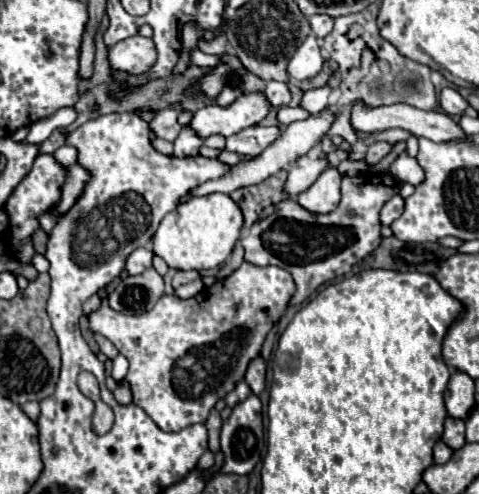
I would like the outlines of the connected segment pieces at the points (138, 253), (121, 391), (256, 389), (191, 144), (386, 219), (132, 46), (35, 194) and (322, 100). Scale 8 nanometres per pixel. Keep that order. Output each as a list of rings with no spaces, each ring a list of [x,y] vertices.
[[[137,248],[133,250],[133,254],[129,254],[127,258],[127,272],[133,276],[133,274],[141,274],[141,270],[147,270],[151,266],[151,258],[153,258],[153,252],[147,250],[147,248]]]
[[[119,382],[117,388],[115,388],[115,392],[113,392],[113,396],[115,396],[115,400],[117,400],[119,404],[131,404],[129,384],[127,384],[127,382]]]
[[[261,356],[255,358],[255,360],[249,364],[247,374],[245,374],[245,382],[249,384],[249,388],[251,388],[251,392],[253,392],[255,396],[259,396],[259,394],[263,392],[263,388],[265,388],[265,362],[263,362]]]
[[[189,128],[181,130],[181,158],[197,156],[201,144],[203,144],[201,138],[197,138],[197,134],[193,134],[193,130],[189,130]]]
[[[397,194],[393,196],[389,202],[385,202],[385,206],[381,208],[381,224],[391,224],[393,220],[397,220],[403,214],[405,208],[405,200]]]
[[[131,36],[109,48],[109,66],[125,74],[143,74],[153,68],[157,50],[151,38]]]
[[[37,154],[31,172],[17,184],[17,188],[7,198],[3,210],[9,218],[9,228],[3,236],[9,236],[9,238],[1,238],[1,240],[3,240],[9,256],[15,258],[21,266],[31,264],[31,258],[35,256],[31,236],[39,230],[39,216],[43,216],[45,212],[49,212],[53,206],[59,204],[61,186],[65,182],[65,178],[67,178],[67,168],[63,164],[59,164],[53,154]]]
[[[325,86],[325,88],[317,88],[317,90],[307,90],[301,98],[301,108],[307,110],[307,112],[317,112],[317,110],[323,110],[327,106],[327,98],[331,94],[331,88]]]

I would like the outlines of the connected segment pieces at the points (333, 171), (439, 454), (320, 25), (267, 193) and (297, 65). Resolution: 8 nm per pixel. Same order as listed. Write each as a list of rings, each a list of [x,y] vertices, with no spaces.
[[[327,168],[311,188],[307,188],[297,196],[297,202],[301,202],[305,210],[315,214],[333,212],[341,200],[339,194],[341,178],[343,176],[337,172],[337,168]]]
[[[439,440],[433,448],[433,462],[435,464],[445,464],[451,458],[451,454],[453,454],[453,450],[449,446],[445,446],[445,442]]]
[[[315,14],[315,16],[309,18],[309,22],[311,22],[313,34],[317,38],[325,38],[333,30],[333,18],[327,16],[327,14]]]
[[[279,170],[277,174],[269,176],[267,180],[255,184],[255,186],[247,186],[247,188],[239,188],[239,190],[233,190],[233,194],[229,194],[237,204],[239,208],[243,210],[243,216],[245,216],[245,226],[243,226],[243,234],[249,230],[249,226],[259,218],[261,210],[271,206],[271,204],[277,204],[281,200],[287,200],[291,198],[283,186],[285,186],[285,180],[287,180],[287,170]]]
[[[309,36],[309,38],[297,48],[297,52],[293,54],[293,58],[289,60],[287,74],[289,74],[293,80],[301,82],[301,80],[307,80],[307,78],[313,78],[315,74],[319,74],[321,68],[323,68],[323,56],[321,56],[317,38],[315,38],[315,36]]]

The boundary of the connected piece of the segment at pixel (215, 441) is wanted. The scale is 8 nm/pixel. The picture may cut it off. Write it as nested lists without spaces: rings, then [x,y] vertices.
[[[211,410],[205,426],[209,430],[209,448],[213,452],[217,452],[219,450],[219,432],[221,432],[221,416],[217,410]]]

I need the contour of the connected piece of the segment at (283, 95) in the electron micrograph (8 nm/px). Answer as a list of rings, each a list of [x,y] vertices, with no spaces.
[[[269,82],[267,88],[265,88],[265,98],[267,102],[273,106],[273,108],[279,108],[279,106],[285,106],[289,104],[291,100],[291,94],[289,94],[289,88],[283,84],[283,82]]]

